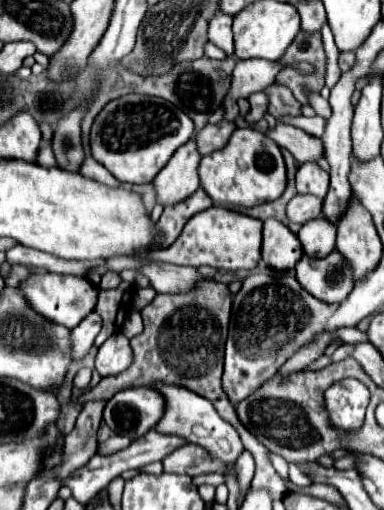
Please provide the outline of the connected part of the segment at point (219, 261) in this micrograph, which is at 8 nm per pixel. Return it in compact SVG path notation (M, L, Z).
M211 207L189 219L183 233L171 247L151 251L151 257L175 265L191 265L191 267L211 265L223 271L241 271L241 269L251 271L257 267L261 259L261 231L263 223L259 219L223 207Z

